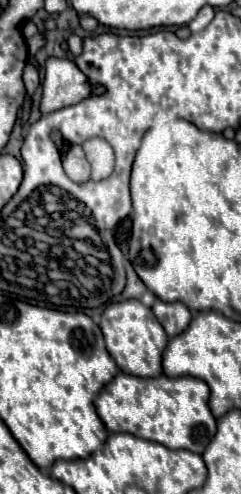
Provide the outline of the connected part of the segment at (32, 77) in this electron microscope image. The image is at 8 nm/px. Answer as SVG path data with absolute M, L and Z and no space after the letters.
M28 61L26 67L24 67L24 85L26 85L26 91L32 95L36 91L36 87L38 87L38 83L40 83L38 69L36 69L36 65L32 61Z

